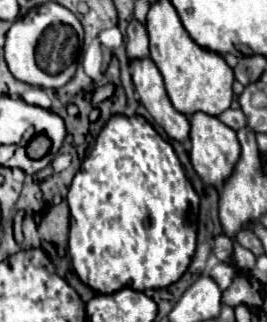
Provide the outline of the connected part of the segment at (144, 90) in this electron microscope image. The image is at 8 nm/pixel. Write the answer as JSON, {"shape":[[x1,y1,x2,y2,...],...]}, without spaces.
{"shape":[[147,58,131,60,131,78,135,92,141,96,141,104,153,116,153,120,167,132,173,140,187,140,189,138,189,120,185,114,177,112,165,92,163,76,155,62]]}

